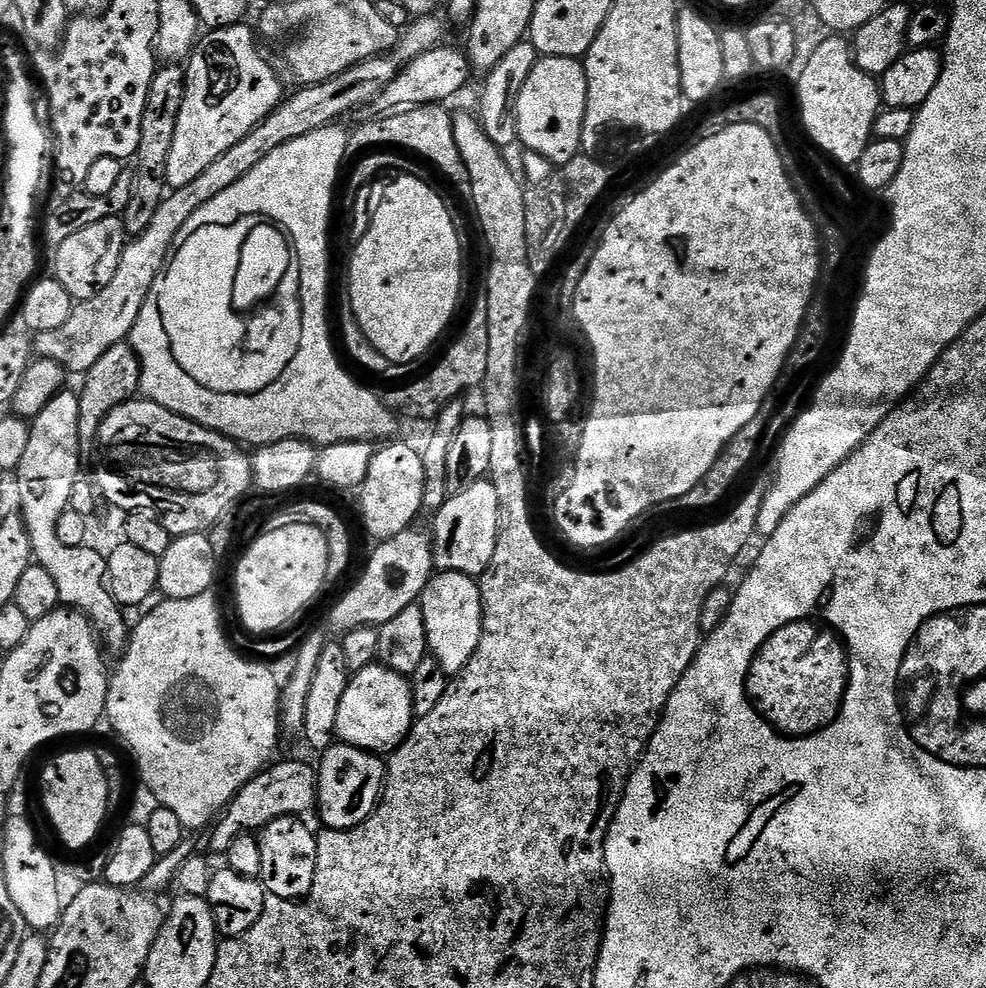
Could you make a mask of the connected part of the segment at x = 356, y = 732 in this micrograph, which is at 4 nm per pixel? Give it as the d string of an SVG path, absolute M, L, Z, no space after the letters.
M377 662L366 666L366 670L355 673L346 686L346 694L342 694L342 706L338 706L338 726L336 735L343 743L355 748L365 748L367 752L388 754L399 748L400 744L412 731L414 723L414 702L412 701L411 679L394 670L385 668Z

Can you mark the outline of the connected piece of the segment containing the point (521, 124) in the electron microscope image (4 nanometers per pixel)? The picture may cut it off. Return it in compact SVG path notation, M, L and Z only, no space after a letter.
M540 56L530 78L522 86L516 103L515 135L520 135L529 152L542 154L554 166L570 162L581 155L586 114L586 74L584 65L575 56Z

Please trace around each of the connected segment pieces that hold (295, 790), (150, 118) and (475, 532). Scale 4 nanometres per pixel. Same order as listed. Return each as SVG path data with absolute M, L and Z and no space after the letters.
M304 762L273 763L270 767L259 772L238 794L232 803L224 809L222 815L215 821L212 832L212 848L220 854L226 854L230 846L238 838L249 834L259 834L270 822L280 817L302 816L316 805L317 769Z
M176 62L157 67L150 82L150 90L146 94L146 110L142 114L142 138L138 142L134 157L136 168L134 167L130 202L122 215L124 230L129 237L141 236L144 233L146 226L150 226L158 206L162 206L164 201L168 183L166 158L170 158L170 146L174 146L174 130L178 126L178 113L182 111L185 83L185 69Z
M485 478L470 486L453 491L446 503L435 513L436 525L430 528L432 553L440 572L457 572L473 578L483 576L494 558L500 529L498 490Z

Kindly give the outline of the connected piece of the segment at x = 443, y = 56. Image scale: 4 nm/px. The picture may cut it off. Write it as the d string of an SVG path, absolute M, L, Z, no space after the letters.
M441 46L426 50L426 54L418 54L410 63L405 64L400 72L377 94L374 107L383 114L392 114L397 110L407 110L417 104L438 104L448 102L451 96L456 96L468 84L468 79L474 76L474 69L468 60L468 53L463 47L448 48Z

